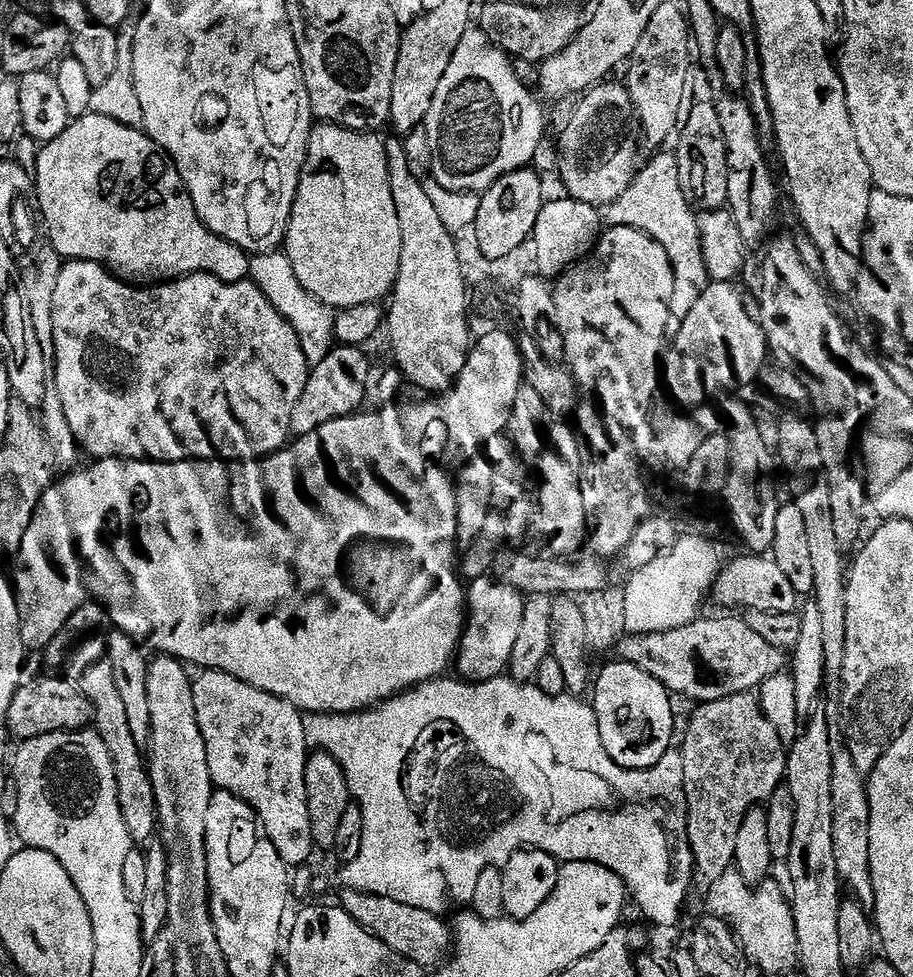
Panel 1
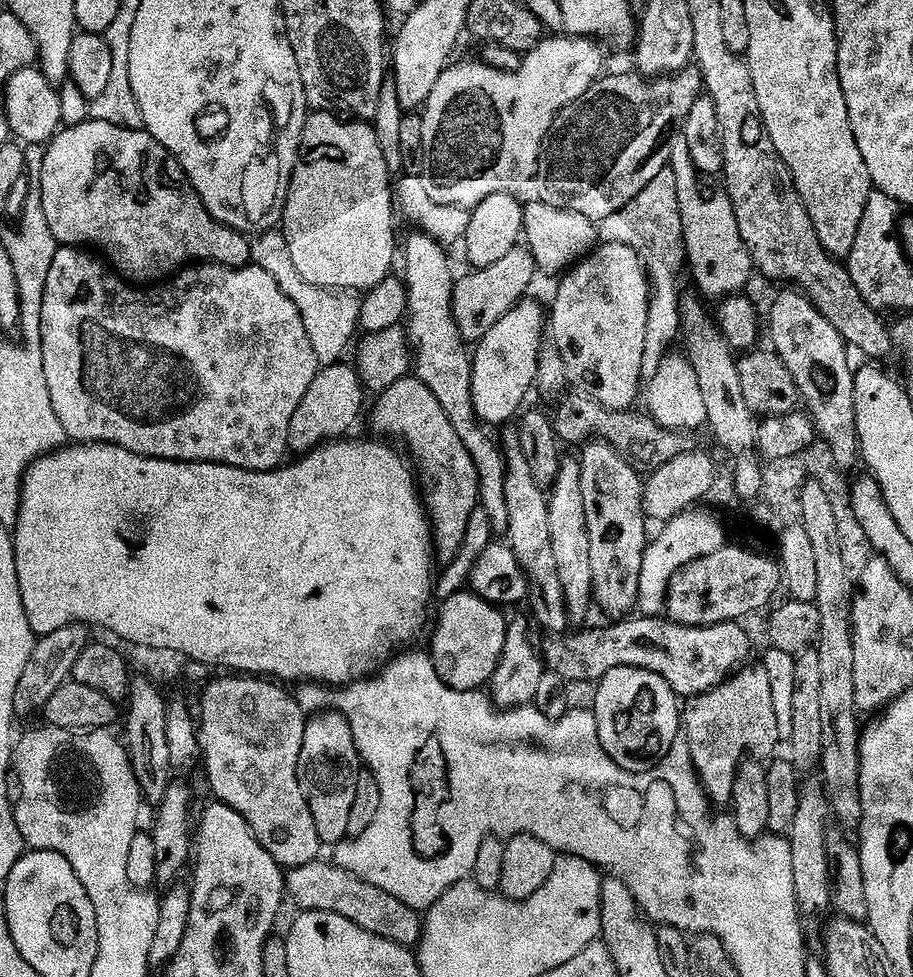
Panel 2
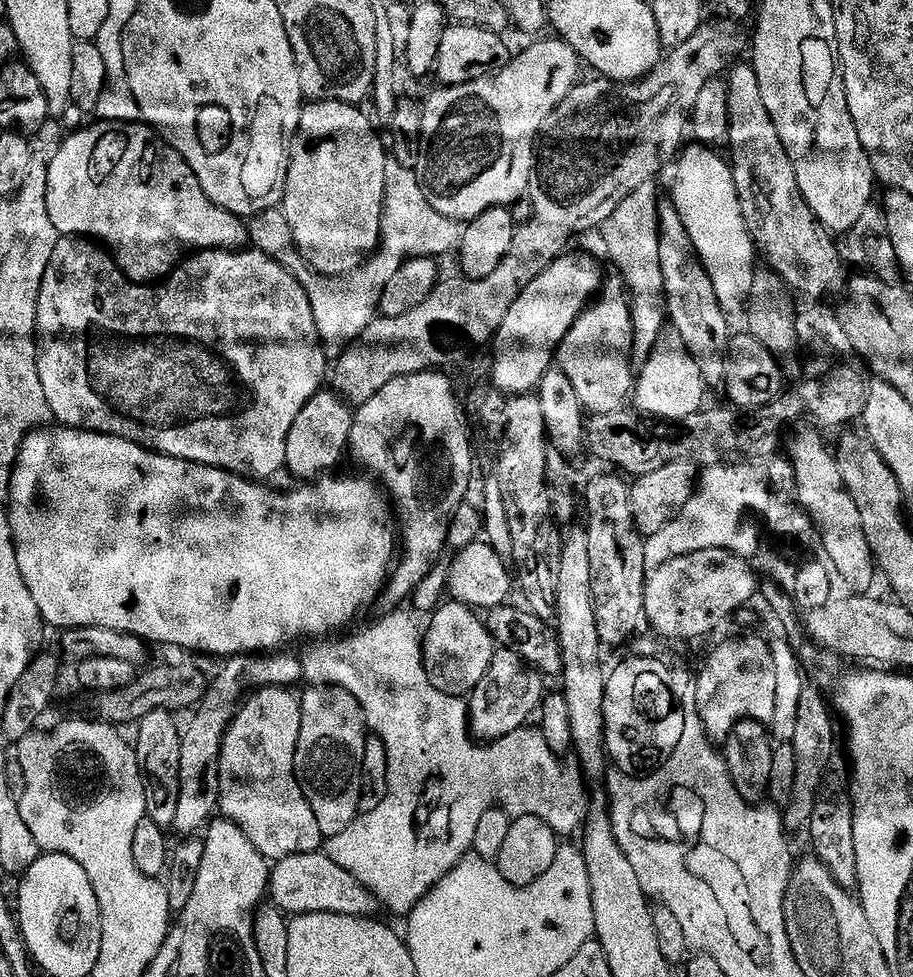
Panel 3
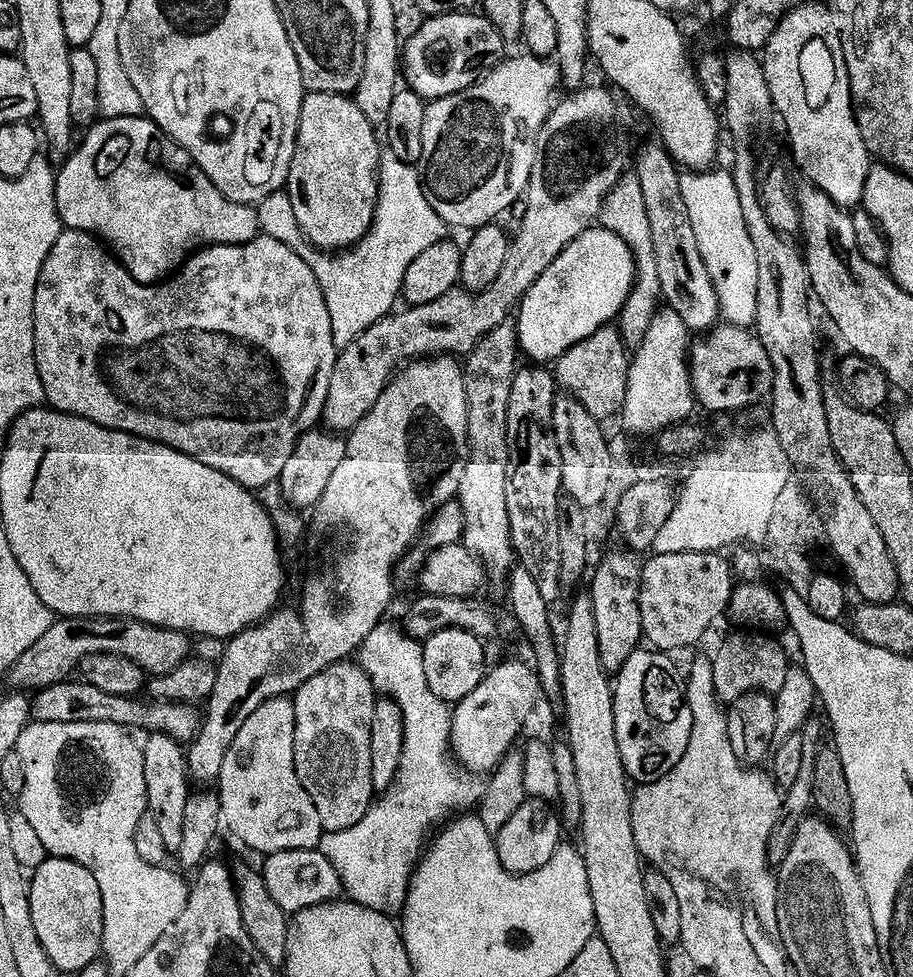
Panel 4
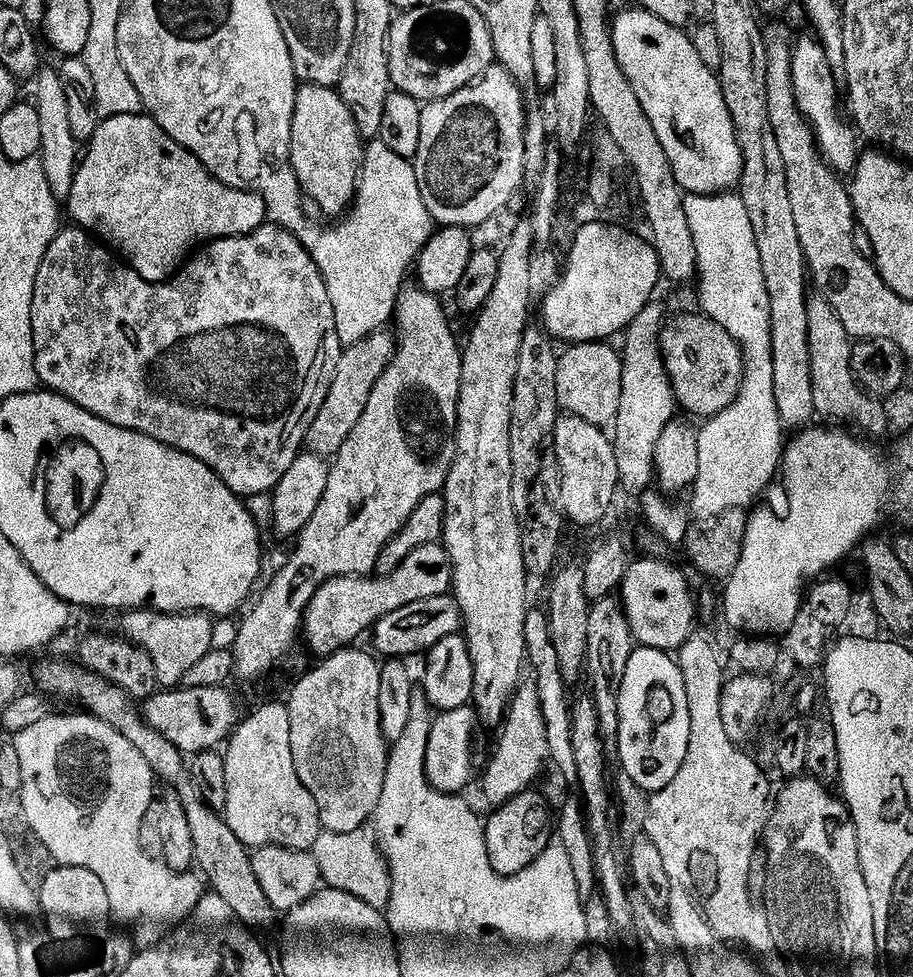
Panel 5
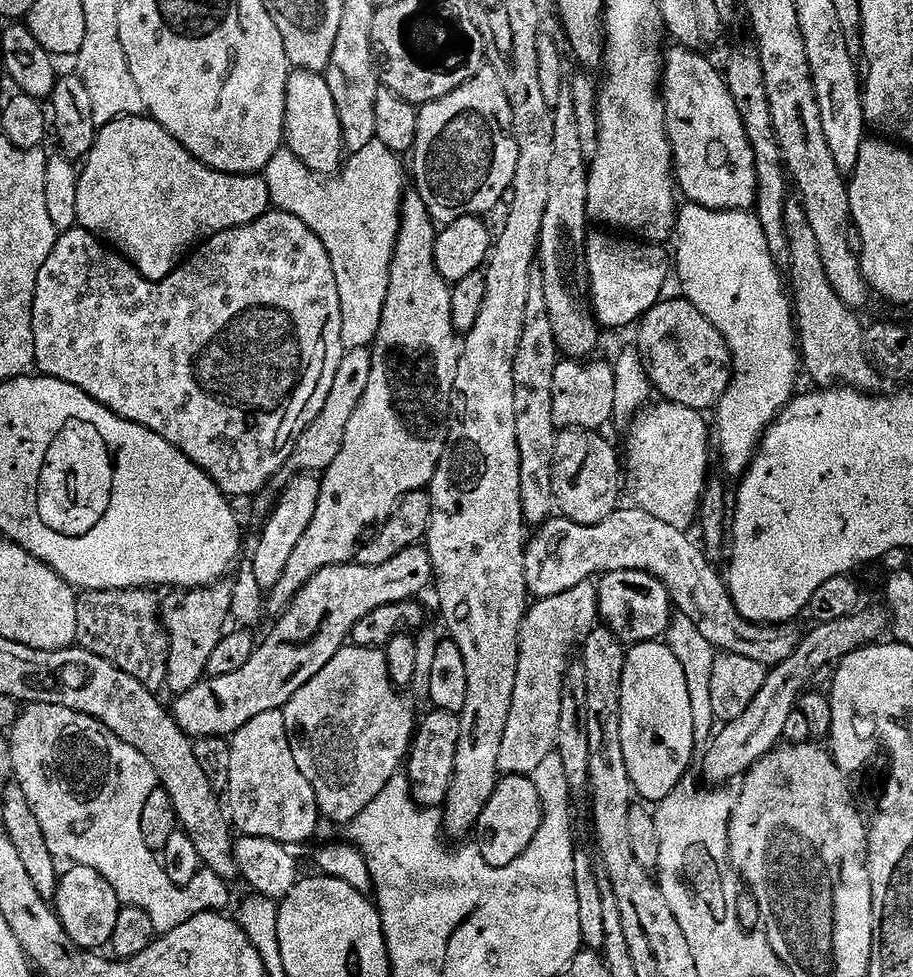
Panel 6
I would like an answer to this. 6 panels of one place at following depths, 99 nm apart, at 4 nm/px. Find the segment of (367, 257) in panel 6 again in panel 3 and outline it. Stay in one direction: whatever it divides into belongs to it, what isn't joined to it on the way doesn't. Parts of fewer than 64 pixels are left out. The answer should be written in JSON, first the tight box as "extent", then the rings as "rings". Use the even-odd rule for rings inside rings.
{"extent":[247,158,462,358],"rings":[[[391,158],[386,162],[380,246],[360,267],[346,276],[321,276],[306,267],[303,256],[296,251],[290,222],[286,222],[286,214],[279,207],[251,217],[247,226],[251,247],[257,252],[273,256],[281,266],[290,270],[290,274],[294,274],[294,278],[300,280],[314,310],[314,320],[318,326],[320,342],[324,345],[324,353],[330,358],[343,354],[345,348],[358,338],[358,334],[362,334],[362,330],[366,330],[366,326],[377,319],[382,290],[386,290],[386,282],[390,282],[390,278],[402,270],[406,261],[419,256],[441,258],[447,252],[455,253],[459,249],[462,235],[461,225],[457,221],[438,214],[438,210],[430,206],[421,177],[413,169],[402,166]]]}

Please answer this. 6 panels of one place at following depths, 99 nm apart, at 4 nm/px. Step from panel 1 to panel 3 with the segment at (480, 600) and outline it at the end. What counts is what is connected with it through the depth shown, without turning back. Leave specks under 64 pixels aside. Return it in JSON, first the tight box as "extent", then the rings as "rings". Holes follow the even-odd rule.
{"extent":[422,602,498,697],"rings":[[[444,602],[431,613],[429,620],[432,621],[428,628],[426,624],[422,636],[426,674],[430,682],[447,696],[467,697],[478,686],[478,682],[486,678],[486,670],[490,670],[494,662],[498,645],[489,634],[487,623],[476,616],[479,615],[465,604]]]}

